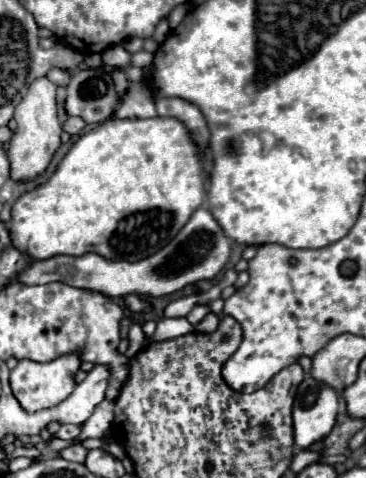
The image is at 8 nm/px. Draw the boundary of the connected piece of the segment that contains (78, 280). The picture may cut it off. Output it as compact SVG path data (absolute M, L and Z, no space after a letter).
M198 208L188 224L178 232L172 244L158 250L154 256L148 256L140 262L126 260L106 260L98 254L82 254L82 256L52 256L46 260L30 260L26 270L22 270L16 280L22 284L48 284L48 282L64 282L76 288L88 288L94 292L102 292L106 296L128 296L128 294L150 294L150 296L166 296L176 290L182 290L186 284L198 280L216 278L230 258L230 238L224 236L220 224L206 208Z

